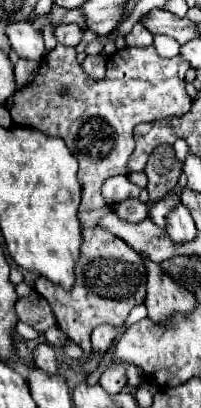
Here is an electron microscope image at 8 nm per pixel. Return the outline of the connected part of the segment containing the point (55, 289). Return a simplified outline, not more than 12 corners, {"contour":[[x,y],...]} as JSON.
{"contour":[[85,228],[71,292],[39,276],[57,326],[91,352],[143,304],[143,258]]}

